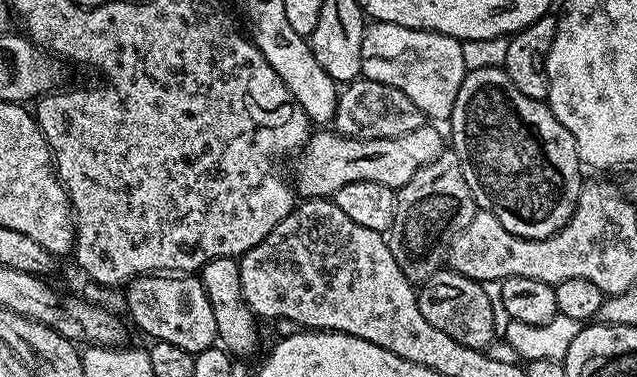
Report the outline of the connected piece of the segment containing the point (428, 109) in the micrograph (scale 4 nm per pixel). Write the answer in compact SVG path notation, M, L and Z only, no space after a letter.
M380 20L365 27L361 72L379 84L399 88L399 92L403 92L429 120L447 120L453 114L453 105L467 73L463 48L457 39L436 34L434 30L403 28L403 24L387 24Z

